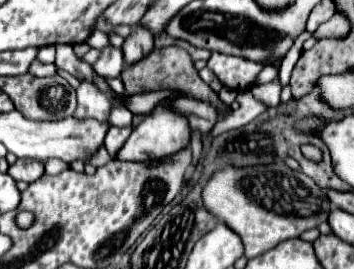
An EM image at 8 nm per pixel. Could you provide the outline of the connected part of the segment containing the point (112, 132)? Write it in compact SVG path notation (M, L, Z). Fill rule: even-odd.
M110 126L110 128L108 128L106 138L104 138L104 144L106 144L108 152L110 152L110 154L114 154L114 152L120 148L120 144L124 144L124 142L126 142L126 138L130 136L132 130L133 126Z

